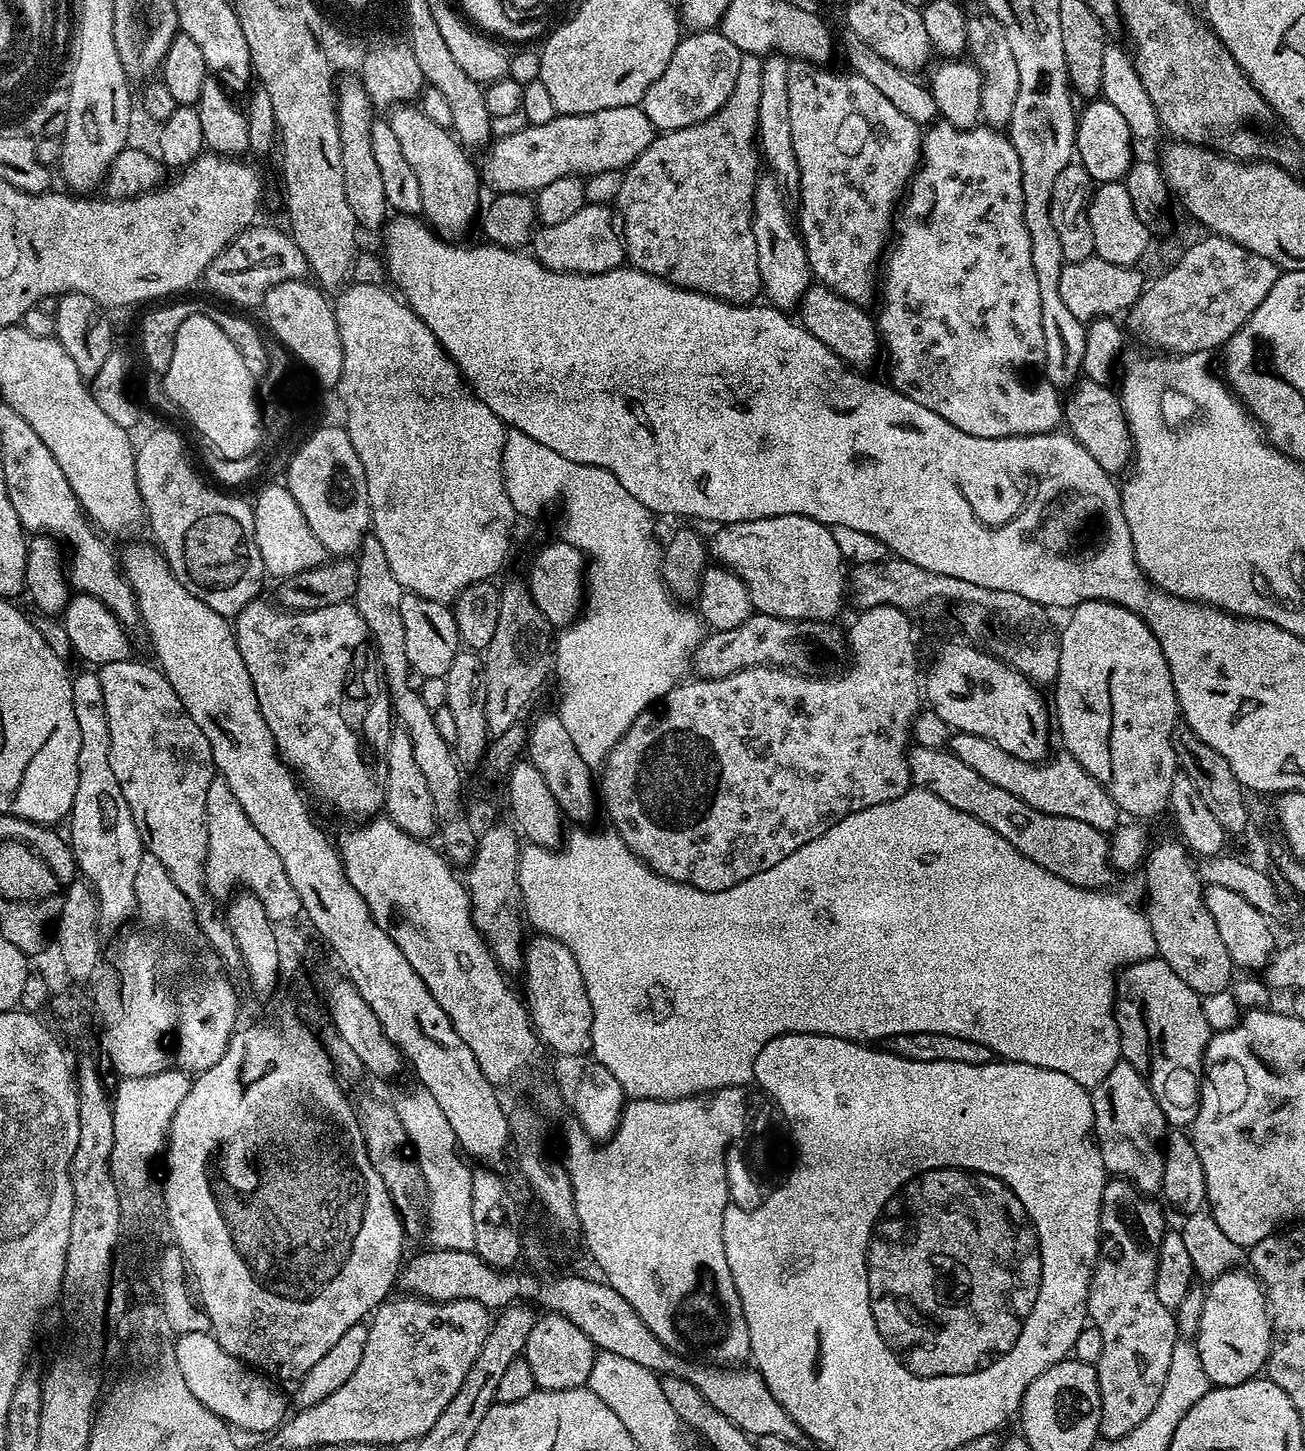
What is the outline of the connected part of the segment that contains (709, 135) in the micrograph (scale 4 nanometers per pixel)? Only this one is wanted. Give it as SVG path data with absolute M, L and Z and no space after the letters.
M748 60L744 68L738 66L738 78L734 78L734 90L730 98L710 118L698 122L694 126L679 128L673 132L660 132L638 154L633 164L623 169L621 189L615 198L614 204L618 209L618 224L622 229L624 254L627 263L633 268L642 270L651 276L662 276L670 284L677 284L680 288L688 288L691 292L704 292L707 296L717 296L719 300L729 300L732 304L751 304L761 295L760 271L758 270L758 246L752 229L752 203L756 181L762 175L762 156L758 151L757 128L759 126L758 112L761 97L762 65L756 68L756 60Z

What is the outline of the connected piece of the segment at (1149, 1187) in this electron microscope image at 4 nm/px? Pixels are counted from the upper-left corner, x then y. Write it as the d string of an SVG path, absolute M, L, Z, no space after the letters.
M1118 1063L1114 1066L1114 1070L1110 1070L1110 1074L1106 1074L1106 1078L1102 1078L1102 1082L1098 1082L1096 1087L1091 1089L1091 1094L1094 1139L1096 1147L1102 1154L1105 1173L1128 1181L1142 1193L1159 1193L1164 1169L1162 1141L1166 1136L1166 1121L1144 1073L1139 1072L1133 1064Z

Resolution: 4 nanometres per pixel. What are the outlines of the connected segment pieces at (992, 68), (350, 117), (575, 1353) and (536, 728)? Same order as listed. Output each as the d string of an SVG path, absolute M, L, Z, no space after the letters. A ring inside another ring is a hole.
M987 14L967 17L968 46L972 52L971 59L980 69L983 78L980 91L980 115L985 125L997 130L1003 129L1010 122L1014 110L1014 98L1018 98L1018 65L1014 62L1014 54L1010 51L1010 42L1006 38L1006 30L1002 30L1002 22Z
M355 75L345 80L337 79L334 84L336 93L336 117L338 134L342 142L342 183L346 186L346 203L354 214L361 229L383 229L390 216L386 185L374 159L374 148L370 146L370 130L374 119L374 105L364 89L364 83ZM373 112L373 113L372 113Z
M549 1312L534 1322L522 1358L534 1374L537 1389L549 1392L585 1387L596 1361L596 1353L597 1349L590 1342L590 1338L586 1338L586 1334L582 1334L582 1330L578 1330L578 1326L570 1322L570 1318Z
M555 711L548 713L546 716L540 716L533 724L529 723L527 725L526 760L527 763L534 766L534 770L538 770L538 774L542 774L542 778L546 778L546 786L550 789L550 794L554 794L554 802L558 802L561 813L569 821L588 822L584 820L590 819L595 814L596 808L598 812L598 788L594 783L593 769L582 762L578 750L574 750L574 742L570 742L570 734L567 733L566 726L562 726L559 715Z

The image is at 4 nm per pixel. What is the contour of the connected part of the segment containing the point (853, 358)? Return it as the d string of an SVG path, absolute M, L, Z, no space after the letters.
M819 282L809 285L806 294L798 305L800 323L808 332L814 334L823 345L826 345L845 364L859 371L867 371L877 354L881 351L882 342L879 329L873 317L868 316L861 305L842 298L834 291Z

